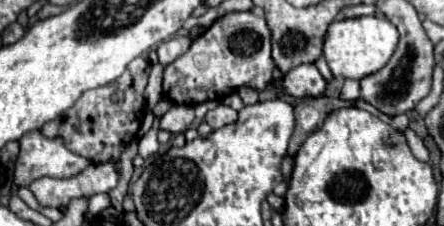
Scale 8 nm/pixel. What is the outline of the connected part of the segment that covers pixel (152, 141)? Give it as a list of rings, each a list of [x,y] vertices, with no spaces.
[[[155,121],[153,127],[149,129],[149,133],[141,137],[141,141],[139,141],[139,155],[141,155],[141,157],[151,157],[153,153],[157,153],[157,149],[159,149],[157,131],[159,131],[159,123]]]

